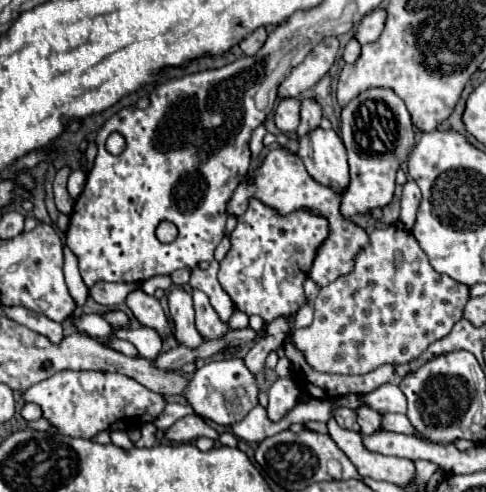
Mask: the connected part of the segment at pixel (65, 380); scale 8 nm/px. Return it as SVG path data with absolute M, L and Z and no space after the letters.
M61 370L53 374L53 378L33 384L21 396L25 402L39 404L43 418L49 420L59 434L87 440L91 440L101 430L129 432L143 428L147 422L153 422L167 404L161 394L153 394L133 378L101 370Z

